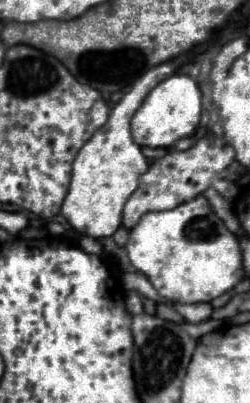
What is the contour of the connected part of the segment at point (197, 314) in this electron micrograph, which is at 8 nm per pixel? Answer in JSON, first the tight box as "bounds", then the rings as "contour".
{"bounds":[167,302,213,324],"contour":[[[167,302],[171,308],[175,308],[187,322],[193,322],[193,324],[199,324],[203,320],[209,320],[211,314],[213,314],[213,306],[203,302],[203,304],[173,304],[173,302]]]}

